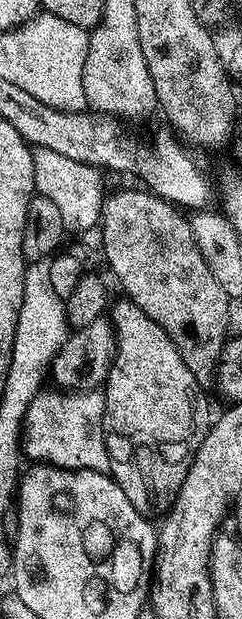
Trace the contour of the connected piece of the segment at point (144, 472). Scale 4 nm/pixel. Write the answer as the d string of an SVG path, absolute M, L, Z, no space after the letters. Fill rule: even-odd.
M129 299L121 300L116 302L115 305L113 302L108 309L108 320L114 334L115 343L114 360L110 363L110 374L104 382L106 410L104 411L104 423L102 424L106 432L106 450L110 456L109 474L120 487L120 491L124 491L124 495L128 495L128 503L132 503L132 507L136 507L136 511L140 511L143 515L151 515L150 513L162 515L169 510L178 497L180 487L188 475L188 467L192 463L200 443L206 437L206 430L212 424L212 413L210 417L210 405L206 402L205 395L202 394L203 386L196 379L196 375L192 375L192 371L188 371L188 363L184 363L184 359L180 359L180 351L176 347L176 343L172 343L172 339L168 339L168 331L164 331L164 327L160 327L160 323L152 323L152 319L148 319L148 315L144 315L144 311L140 311L140 307L136 307L136 303L132 303Z

